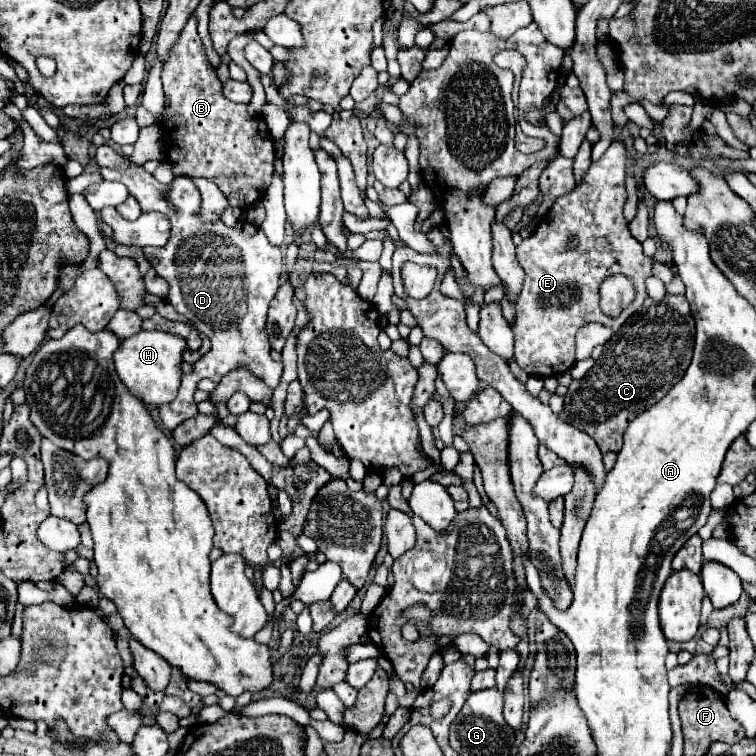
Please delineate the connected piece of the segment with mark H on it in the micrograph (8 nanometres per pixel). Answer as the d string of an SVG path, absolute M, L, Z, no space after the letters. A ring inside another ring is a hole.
M142 330L130 338L124 338L120 342L120 348L114 352L114 364L116 364L116 372L120 376L120 380L128 386L128 390L132 394L136 394L138 398L142 398L144 404L148 406L162 406L162 404L168 404L176 398L178 394L178 388L180 388L180 380L182 380L182 354L186 350L186 340L180 338L180 336L174 336L174 334L168 334L168 332L162 332L162 330Z

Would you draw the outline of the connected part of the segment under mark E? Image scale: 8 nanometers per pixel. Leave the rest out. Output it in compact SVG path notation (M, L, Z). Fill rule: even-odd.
M616 138L610 144L610 148L606 150L606 154L596 164L590 166L584 180L570 194L560 196L554 202L554 206L550 208L550 212L540 220L538 228L516 246L516 258L526 272L526 278L524 278L520 298L516 302L516 324L512 328L514 336L516 336L514 356L516 356L516 362L520 364L520 368L524 372L528 372L530 376L548 378L548 376L564 374L566 370L570 370L576 364L574 336L582 324L600 322L606 328L618 332L618 328L626 322L626 318L630 318L630 314L638 312L642 308L642 302L648 298L646 280L650 276L654 276L654 260L644 256L642 244L632 238L632 234L628 230L628 222L622 214L622 208L626 204L624 178L626 178L626 146L624 146L622 138ZM570 240L576 240L576 248L568 248ZM618 272L626 274L634 280L634 284L638 288L638 298L618 318L610 318L600 312L598 286L604 276L618 274Z

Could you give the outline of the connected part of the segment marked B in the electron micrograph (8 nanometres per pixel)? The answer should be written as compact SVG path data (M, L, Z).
M194 16L184 26L170 60L164 64L162 84L164 94L170 98L170 108L164 110L162 136L174 176L204 176L214 180L234 208L256 204L270 186L274 144L262 118L250 118L246 104L224 98L220 80L196 32Z

